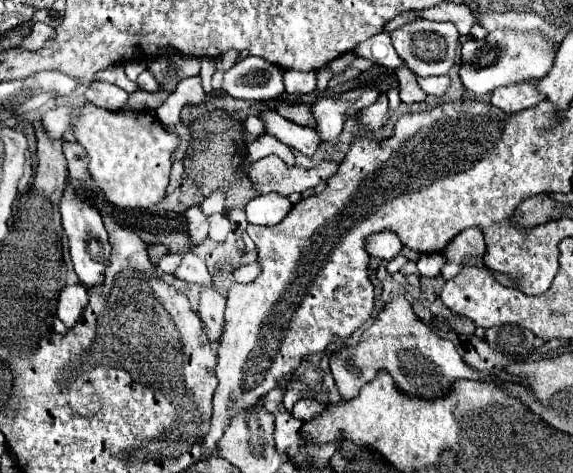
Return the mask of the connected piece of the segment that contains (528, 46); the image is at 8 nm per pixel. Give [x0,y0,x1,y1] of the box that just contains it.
[459,30,555,96]

